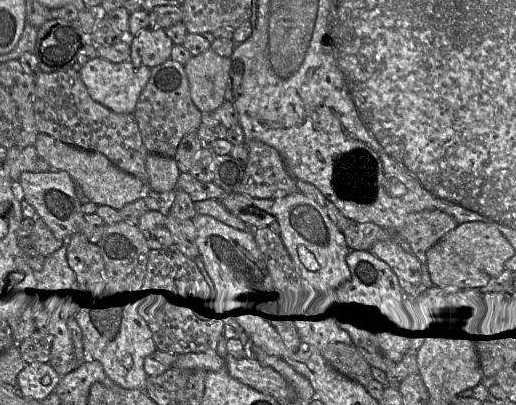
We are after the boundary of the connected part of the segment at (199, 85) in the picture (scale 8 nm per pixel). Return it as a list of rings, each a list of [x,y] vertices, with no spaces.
[[[211,49],[192,56],[184,65],[192,100],[201,112],[214,112],[224,103],[231,65],[230,57],[219,56]]]

